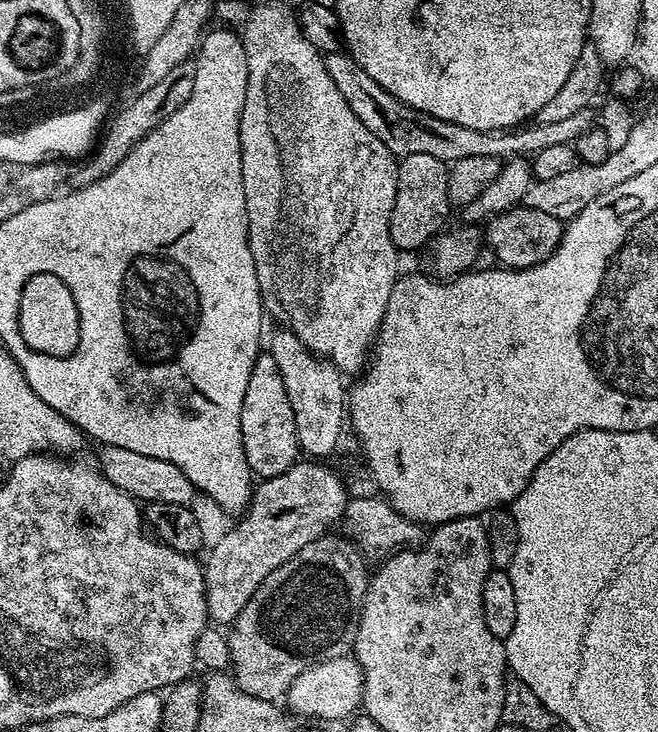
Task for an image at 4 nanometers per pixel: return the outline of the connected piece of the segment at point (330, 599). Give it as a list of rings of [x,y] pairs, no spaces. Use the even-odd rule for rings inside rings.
[[[325,534],[319,540],[310,542],[310,546],[302,546],[302,550],[298,550],[292,560],[282,562],[282,566],[278,566],[278,570],[271,572],[262,586],[254,590],[254,598],[246,602],[242,614],[238,614],[231,625],[232,634],[227,637],[231,652],[230,675],[246,694],[263,700],[279,701],[287,693],[294,678],[298,678],[298,674],[311,665],[352,652],[370,572],[363,568],[365,565],[359,559],[352,560],[351,554],[347,552],[347,548],[350,548],[347,539],[339,540],[332,535]]]

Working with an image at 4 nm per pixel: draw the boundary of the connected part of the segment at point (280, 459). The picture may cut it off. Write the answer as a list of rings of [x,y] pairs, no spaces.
[[[261,354],[250,370],[250,383],[246,385],[246,398],[242,398],[242,446],[246,450],[246,462],[257,477],[267,478],[282,474],[291,464],[297,463],[301,455],[298,434],[294,426],[294,410],[290,410],[290,398],[286,398],[286,382],[282,382],[282,373],[278,362],[271,354]]]

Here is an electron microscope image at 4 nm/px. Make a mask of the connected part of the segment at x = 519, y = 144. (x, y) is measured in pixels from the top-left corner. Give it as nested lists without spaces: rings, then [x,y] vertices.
[[[337,50],[327,53],[324,56],[324,65],[326,66],[326,74],[330,74],[334,86],[338,86],[338,91],[342,93],[342,98],[346,98],[350,110],[354,110],[358,122],[362,122],[362,126],[366,126],[366,130],[370,130],[370,134],[374,134],[374,138],[378,138],[378,142],[382,142],[382,146],[386,146],[386,150],[390,150],[392,155],[397,158],[403,158],[410,154],[430,154],[445,162],[474,158],[474,156],[481,154],[497,156],[502,162],[509,158],[531,158],[536,155],[538,150],[546,150],[546,146],[572,144],[581,134],[594,126],[593,109],[583,108],[578,110],[578,114],[574,114],[562,122],[548,122],[546,124],[534,122],[529,126],[519,127],[517,130],[505,130],[503,132],[470,130],[470,126],[458,126],[458,122],[442,122],[442,118],[434,118],[430,114],[406,106],[398,98],[394,98],[394,94],[382,90],[382,86],[378,86],[378,82],[374,82],[374,78],[370,78],[370,74],[366,74],[366,70],[362,70],[362,66],[358,62],[354,62],[354,58],[349,56],[347,51]]]

